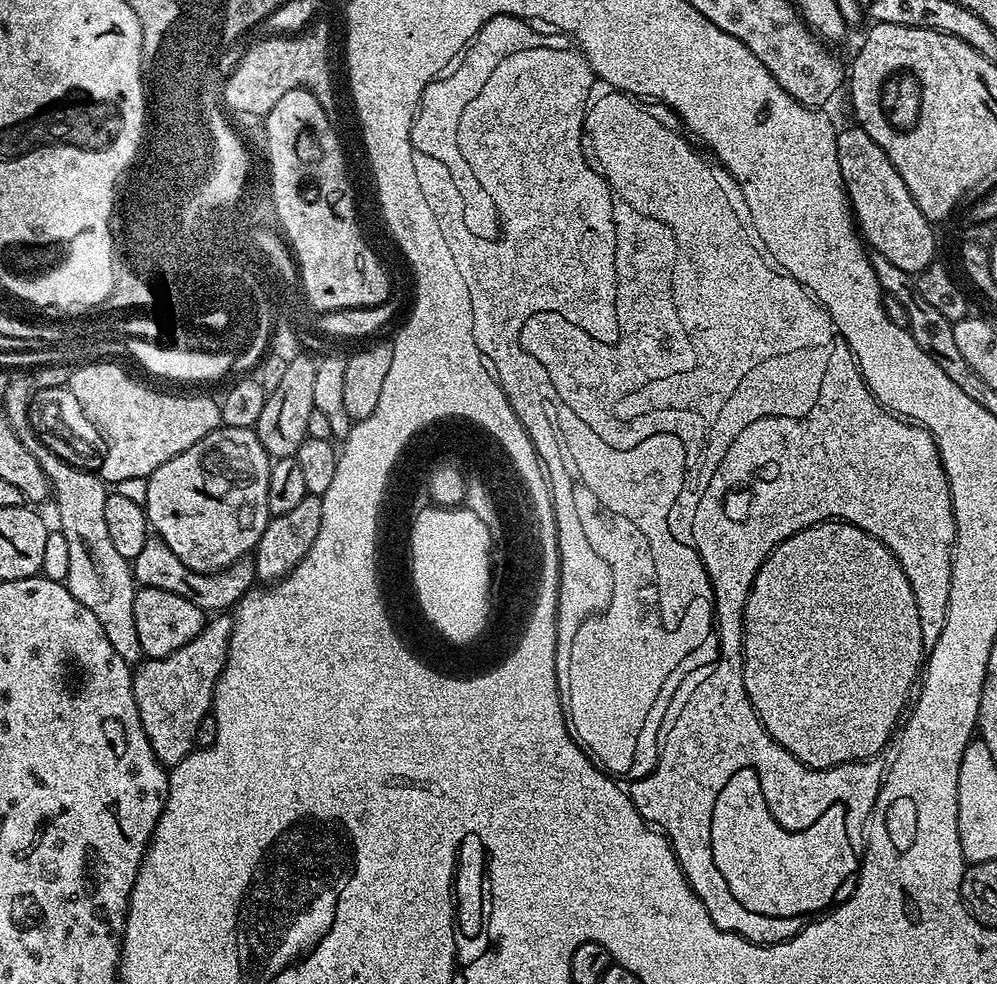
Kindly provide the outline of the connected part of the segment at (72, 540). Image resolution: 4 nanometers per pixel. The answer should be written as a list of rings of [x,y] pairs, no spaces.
[[[13,383],[5,392],[2,407],[10,418],[10,426],[18,442],[22,442],[22,446],[26,446],[26,450],[38,458],[38,466],[42,466],[46,474],[54,500],[56,496],[56,504],[60,507],[58,529],[65,536],[67,549],[70,550],[70,568],[66,579],[70,594],[74,594],[74,598],[78,598],[78,602],[82,602],[82,606],[86,606],[86,610],[98,618],[110,646],[122,654],[124,661],[130,666],[139,665],[144,651],[142,642],[138,642],[138,629],[134,627],[134,598],[138,585],[136,577],[132,575],[130,561],[118,554],[106,527],[106,498],[110,494],[109,489],[95,471],[75,468],[51,452],[33,431],[28,420],[29,399],[30,389],[24,384]]]

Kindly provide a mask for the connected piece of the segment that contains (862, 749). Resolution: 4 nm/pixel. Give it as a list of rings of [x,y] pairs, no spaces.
[[[826,520],[823,524],[812,524],[809,528],[804,528],[801,532],[796,532],[790,538],[786,538],[762,562],[744,607],[744,685],[746,694],[767,732],[787,752],[794,754],[794,758],[798,758],[808,767],[834,768],[838,764],[851,764],[858,760],[879,757],[880,751],[887,746],[888,739],[890,739],[890,744],[905,715],[906,705],[909,703],[914,692],[914,685],[921,675],[922,661],[925,656],[922,626],[918,622],[918,606],[914,598],[914,590],[908,581],[908,575],[902,570],[898,558],[894,558],[894,554],[885,544],[878,538],[874,538],[869,532],[862,531],[856,524],[849,524],[842,520]]]

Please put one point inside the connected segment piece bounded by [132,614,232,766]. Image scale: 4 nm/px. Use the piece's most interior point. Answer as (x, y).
(173, 693)

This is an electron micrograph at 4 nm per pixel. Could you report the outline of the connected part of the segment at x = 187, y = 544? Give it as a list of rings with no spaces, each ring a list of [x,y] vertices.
[[[255,428],[214,429],[206,438],[194,442],[182,454],[162,462],[158,470],[147,477],[147,491],[144,507],[148,514],[151,531],[161,536],[178,554],[178,558],[191,572],[211,574],[228,568],[236,560],[245,559],[262,538],[270,519],[266,506],[266,486],[270,482],[272,460],[262,442],[256,437]]]

